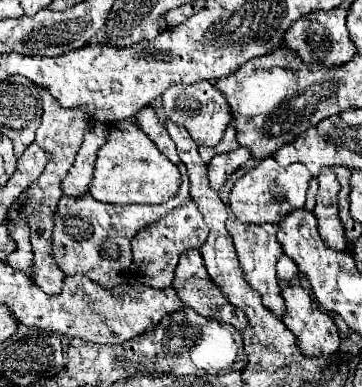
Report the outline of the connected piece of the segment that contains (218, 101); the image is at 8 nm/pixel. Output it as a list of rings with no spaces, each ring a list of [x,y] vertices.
[[[200,80],[188,86],[176,84],[168,88],[162,98],[164,98],[166,116],[178,126],[184,126],[198,146],[216,146],[226,132],[226,126],[232,122],[232,114],[226,98],[208,80]]]

